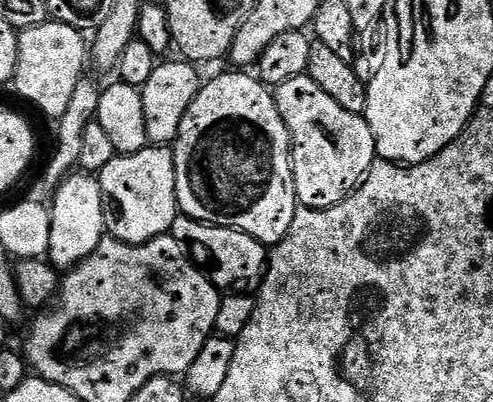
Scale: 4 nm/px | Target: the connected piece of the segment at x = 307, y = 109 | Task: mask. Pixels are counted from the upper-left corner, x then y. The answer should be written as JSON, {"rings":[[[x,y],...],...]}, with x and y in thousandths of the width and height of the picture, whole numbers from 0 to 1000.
{"rings":[[[629,187],[586,194],[556,229],[590,341],[594,455],[606,507],[637,522],[680,515],[734,453],[765,398],[753,313],[740,289],[692,269]]]}

